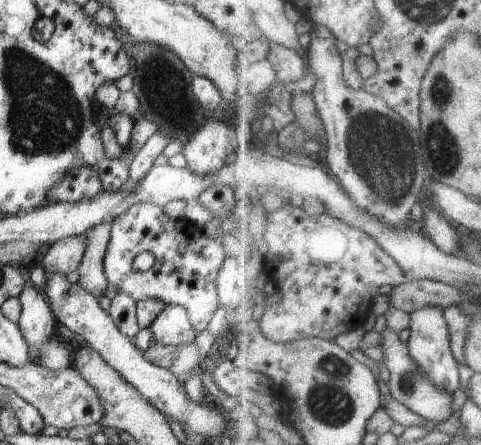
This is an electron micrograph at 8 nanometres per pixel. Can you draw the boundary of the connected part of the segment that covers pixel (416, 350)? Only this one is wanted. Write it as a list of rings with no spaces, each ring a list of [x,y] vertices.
[[[430,305],[413,313],[408,344],[410,344],[410,354],[421,364],[427,375],[432,377],[439,387],[444,387],[453,394],[462,386],[461,362],[453,349],[451,323],[445,310],[444,307]]]

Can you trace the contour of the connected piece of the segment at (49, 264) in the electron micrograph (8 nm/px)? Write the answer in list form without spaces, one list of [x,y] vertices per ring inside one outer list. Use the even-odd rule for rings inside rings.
[[[85,234],[60,239],[45,252],[43,258],[44,271],[60,271],[68,274],[81,265],[83,256],[88,248],[88,239]]]

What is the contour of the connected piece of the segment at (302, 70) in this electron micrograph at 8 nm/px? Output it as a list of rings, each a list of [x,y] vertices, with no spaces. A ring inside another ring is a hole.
[[[272,43],[269,59],[274,63],[280,80],[286,84],[302,80],[308,72],[309,64],[306,64],[297,49]]]

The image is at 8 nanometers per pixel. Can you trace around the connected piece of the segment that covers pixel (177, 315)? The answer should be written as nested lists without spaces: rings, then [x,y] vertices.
[[[166,305],[149,326],[153,342],[166,346],[190,344],[197,335],[187,310],[180,305]]]

